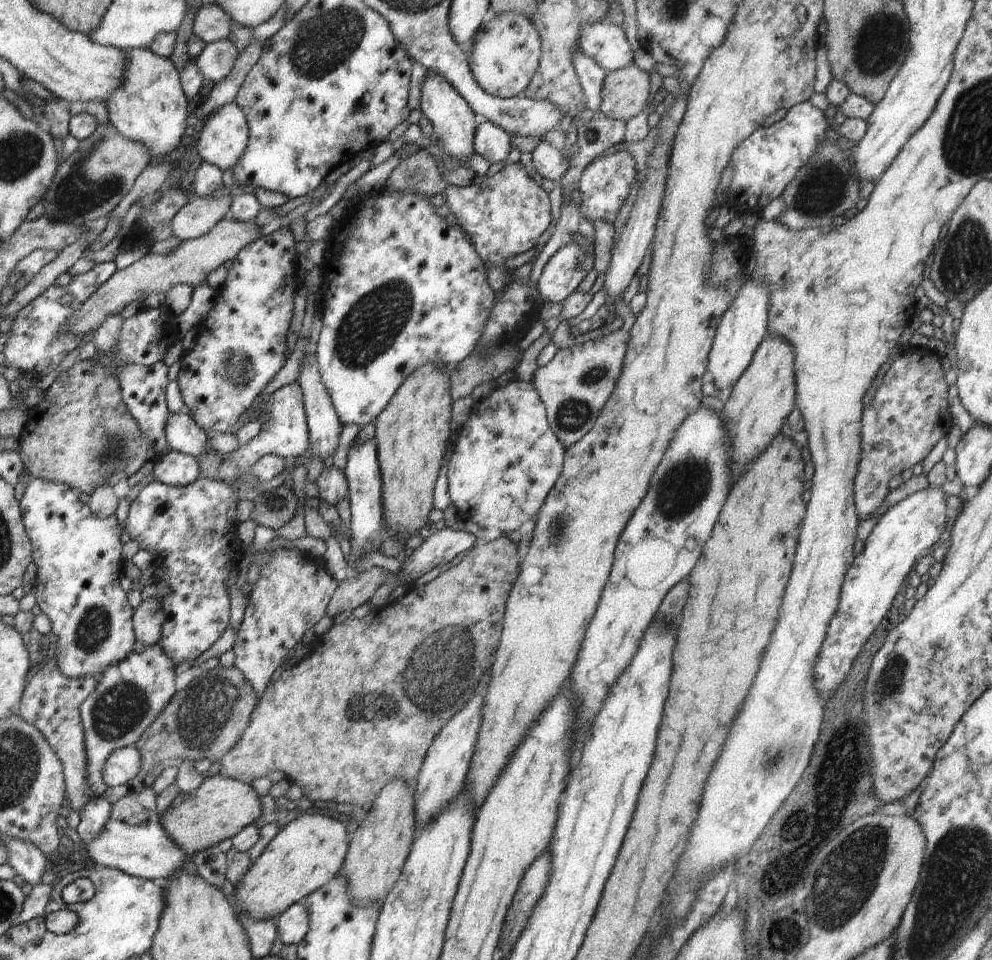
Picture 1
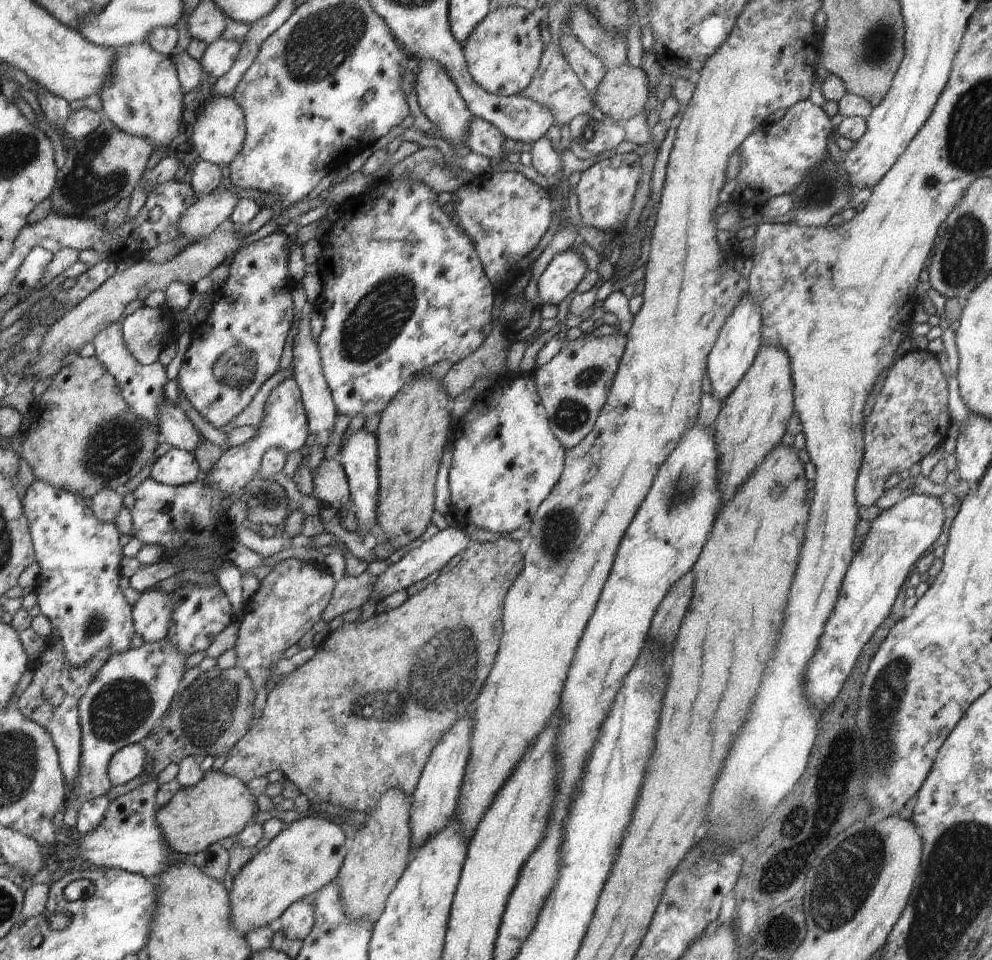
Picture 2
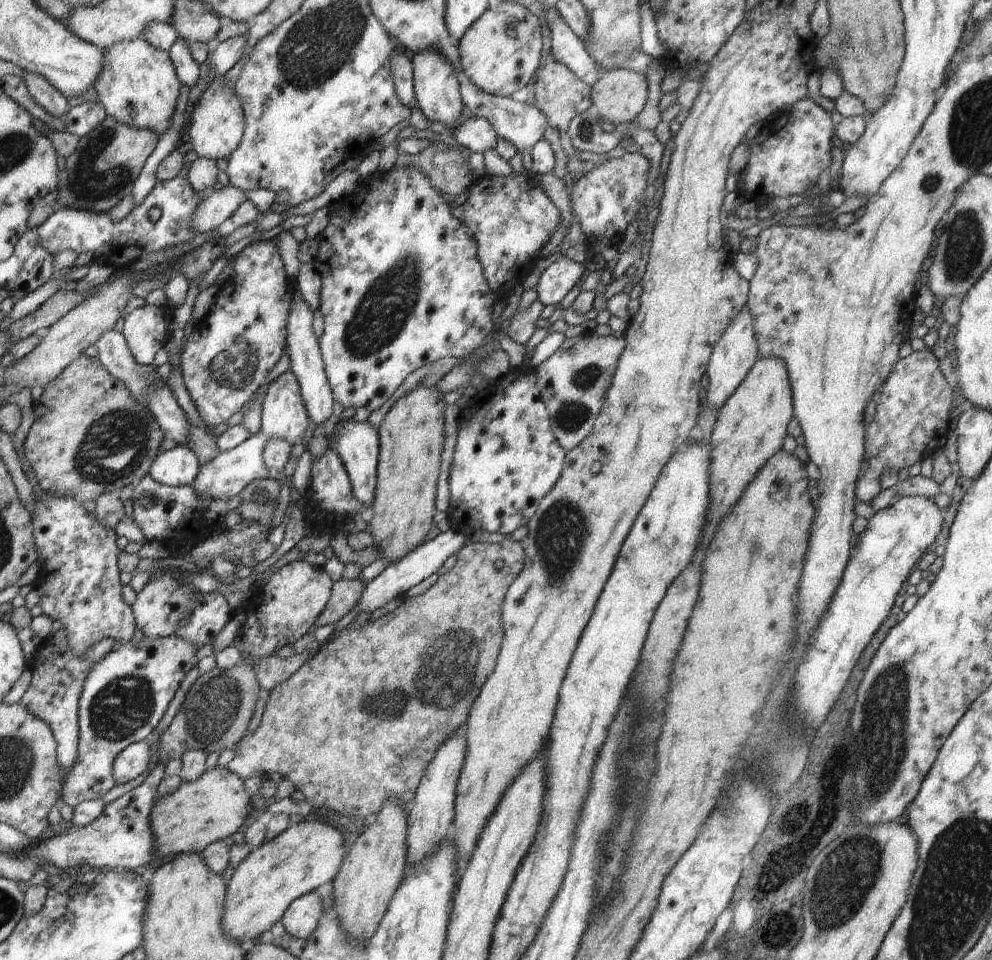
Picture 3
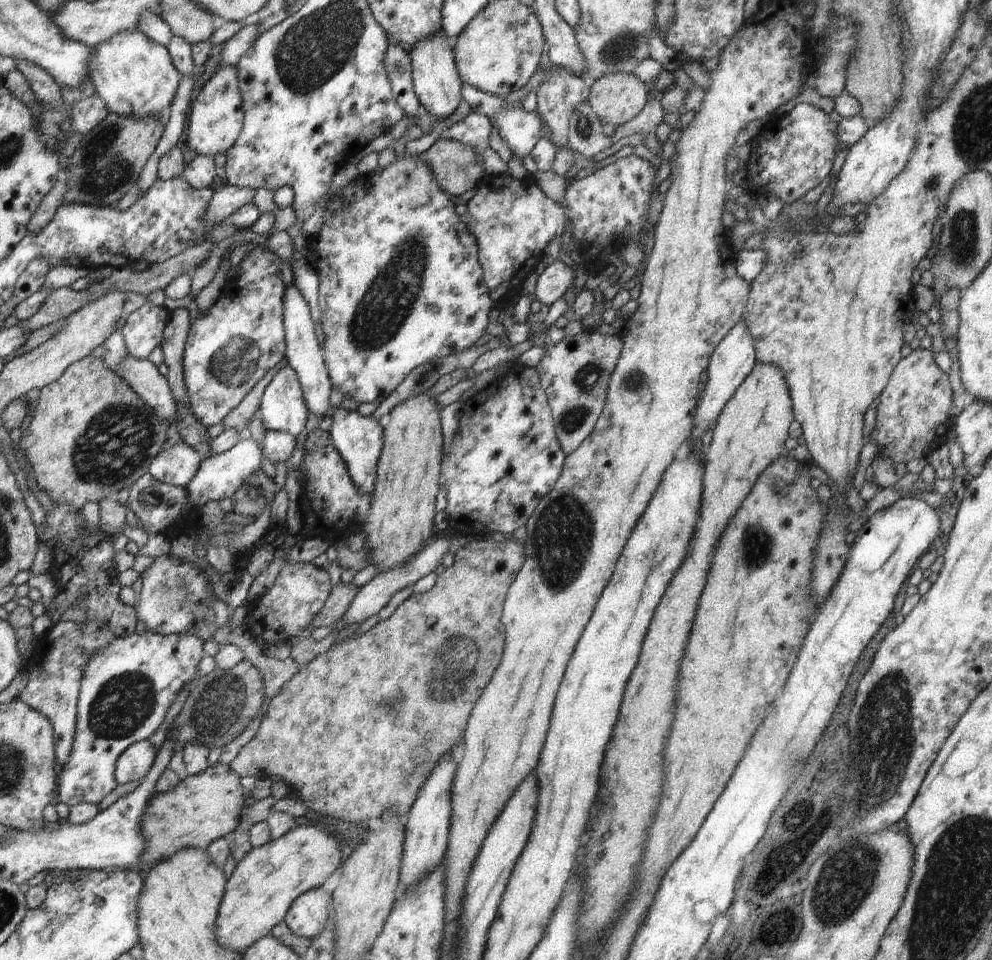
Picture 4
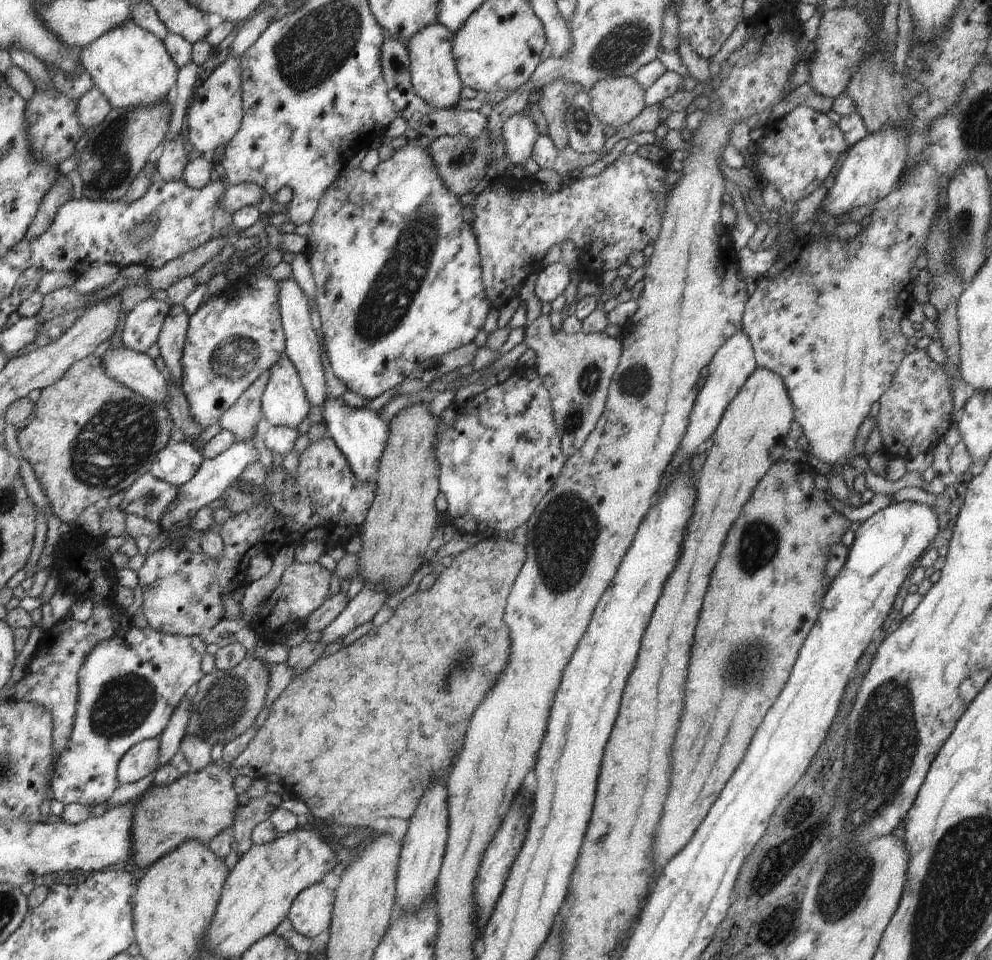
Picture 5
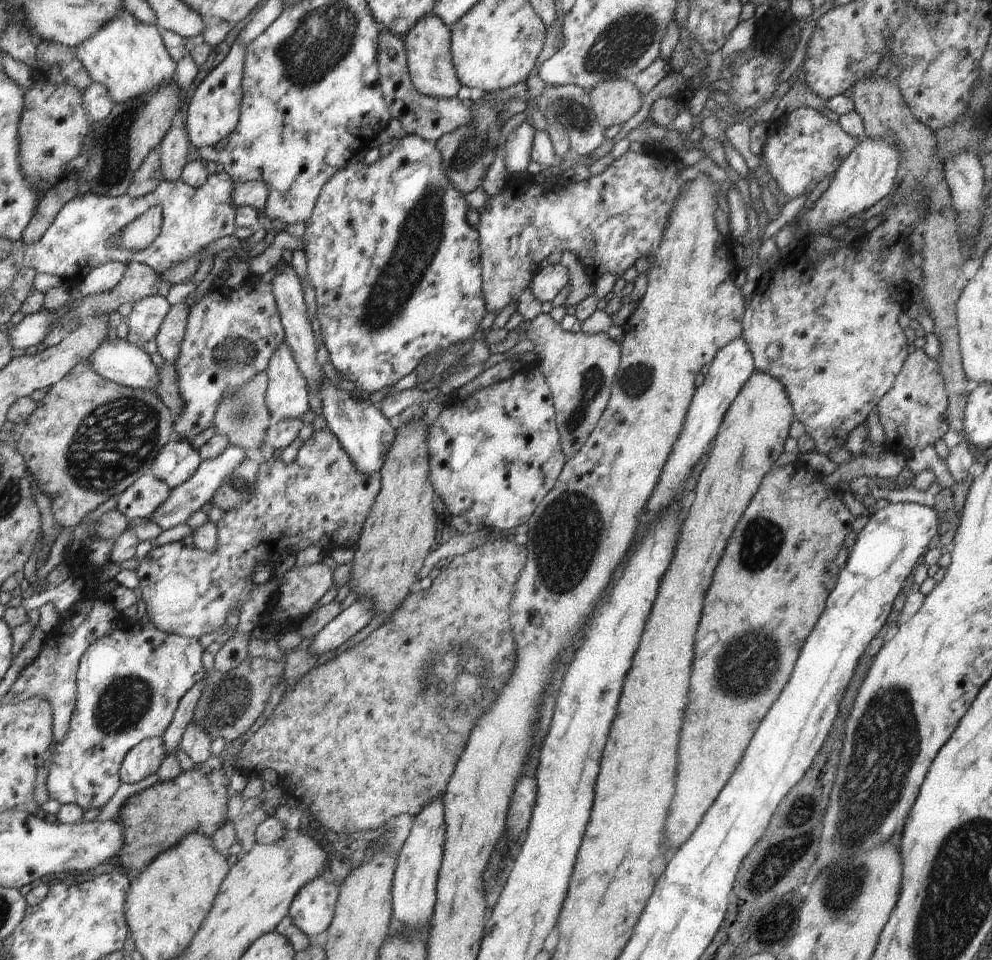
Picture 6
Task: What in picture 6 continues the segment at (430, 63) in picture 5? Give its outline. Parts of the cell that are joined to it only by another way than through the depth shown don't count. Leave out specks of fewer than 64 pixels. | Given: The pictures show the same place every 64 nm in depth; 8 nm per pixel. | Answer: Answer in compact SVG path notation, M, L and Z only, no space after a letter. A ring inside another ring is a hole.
M430 12L424 18L420 18L406 34L402 36L406 49L406 64L408 64L409 77L414 88L422 96L432 96L438 100L457 98L460 89L464 88L454 70L452 55L450 52L450 29L436 14Z

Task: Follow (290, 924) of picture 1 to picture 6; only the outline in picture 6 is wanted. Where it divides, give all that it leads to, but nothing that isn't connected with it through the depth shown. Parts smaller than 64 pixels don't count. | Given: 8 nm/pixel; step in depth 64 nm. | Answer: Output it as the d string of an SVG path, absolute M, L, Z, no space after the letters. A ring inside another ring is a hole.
M318 876L304 884L289 908L290 918L306 936L327 930L335 913L339 885Z

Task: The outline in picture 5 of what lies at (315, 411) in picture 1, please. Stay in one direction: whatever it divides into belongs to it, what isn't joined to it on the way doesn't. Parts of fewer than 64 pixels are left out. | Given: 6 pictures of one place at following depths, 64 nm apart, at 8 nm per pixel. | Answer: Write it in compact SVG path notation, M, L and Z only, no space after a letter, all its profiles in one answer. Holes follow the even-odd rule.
M290 276L288 279L278 280L278 306L281 314L281 323L285 336L285 354L288 360L294 364L300 376L302 386L308 396L310 406L322 408L326 398L330 395L329 388L326 386L326 376L322 366L322 350L319 338L314 332L311 321L311 309L308 306L308 299L296 280Z

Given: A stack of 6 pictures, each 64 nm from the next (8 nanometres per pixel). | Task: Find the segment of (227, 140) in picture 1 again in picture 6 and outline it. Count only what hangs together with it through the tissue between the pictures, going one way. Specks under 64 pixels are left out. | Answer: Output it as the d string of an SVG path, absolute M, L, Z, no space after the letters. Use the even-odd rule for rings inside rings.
M237 36L228 55L194 90L186 114L186 132L193 149L213 148L222 138L236 130L241 114L245 52L246 46L238 42Z

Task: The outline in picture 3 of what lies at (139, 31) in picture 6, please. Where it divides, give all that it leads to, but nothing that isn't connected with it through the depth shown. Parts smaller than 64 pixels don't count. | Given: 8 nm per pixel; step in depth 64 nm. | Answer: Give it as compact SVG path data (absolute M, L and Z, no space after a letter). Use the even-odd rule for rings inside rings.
M142 36L136 40L122 40L108 48L102 48L102 72L98 74L94 88L107 116L132 128L148 128L158 137L170 128L174 108L183 84L178 80L169 52L154 48Z

